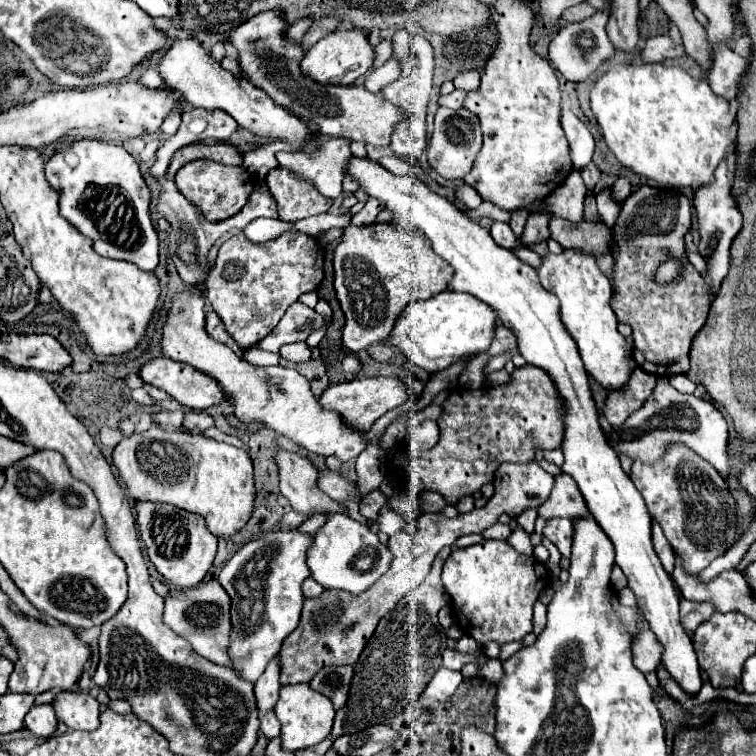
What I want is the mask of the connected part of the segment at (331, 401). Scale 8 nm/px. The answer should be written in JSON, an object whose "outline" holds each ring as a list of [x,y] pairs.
{"outline":[[[371,376],[371,378],[359,378],[359,380],[329,386],[319,400],[323,408],[337,410],[337,414],[345,420],[345,424],[357,428],[359,432],[367,432],[375,424],[375,420],[379,420],[387,410],[393,410],[407,402],[407,386],[399,378]]]}

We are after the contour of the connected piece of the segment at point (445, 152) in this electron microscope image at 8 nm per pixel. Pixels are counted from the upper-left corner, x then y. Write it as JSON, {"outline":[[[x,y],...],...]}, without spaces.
{"outline":[[[439,108],[435,114],[435,130],[427,148],[429,166],[447,180],[463,180],[465,174],[473,168],[479,150],[481,150],[481,128],[477,116],[473,112],[467,112],[465,108],[459,110]]]}

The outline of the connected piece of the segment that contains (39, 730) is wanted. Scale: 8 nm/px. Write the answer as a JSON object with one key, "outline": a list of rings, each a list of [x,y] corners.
{"outline":[[[51,704],[33,706],[25,716],[25,726],[39,738],[49,738],[57,728],[57,716]]]}

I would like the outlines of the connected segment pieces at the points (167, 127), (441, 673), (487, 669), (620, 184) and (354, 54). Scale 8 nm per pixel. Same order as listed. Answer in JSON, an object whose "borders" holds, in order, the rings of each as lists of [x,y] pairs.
{"borders":[[[[171,112],[171,114],[167,116],[161,126],[161,130],[165,135],[171,136],[177,132],[181,124],[182,114],[183,112]]],[[[441,666],[441,668],[437,670],[437,674],[433,676],[433,680],[427,684],[425,696],[445,702],[445,700],[449,700],[449,698],[455,694],[455,690],[457,690],[457,686],[461,684],[461,680],[463,680],[461,672],[453,672],[453,670]]],[[[487,660],[487,664],[481,666],[481,676],[485,676],[489,682],[497,684],[503,676],[503,668],[501,668],[501,662],[499,660]]],[[[617,178],[615,184],[611,186],[611,198],[613,198],[617,204],[621,204],[631,192],[633,192],[633,186],[629,184],[627,178]]],[[[343,30],[331,32],[321,38],[311,50],[305,52],[301,60],[301,72],[321,86],[351,86],[361,74],[371,68],[373,62],[373,46],[369,44],[365,32],[361,30]]]]}

